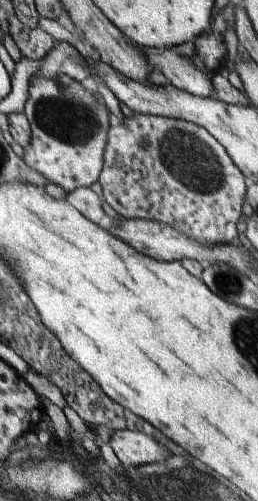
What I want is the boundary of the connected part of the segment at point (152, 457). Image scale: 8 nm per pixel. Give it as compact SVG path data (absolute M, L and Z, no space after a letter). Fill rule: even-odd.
M136 430L114 431L108 442L123 466L137 467L160 463L171 455L166 445Z

